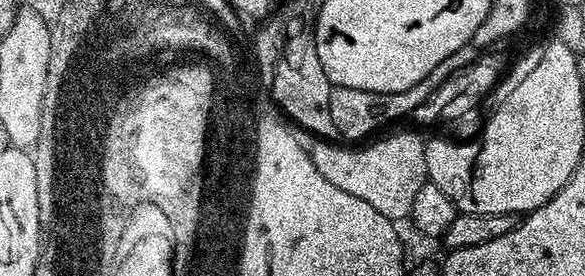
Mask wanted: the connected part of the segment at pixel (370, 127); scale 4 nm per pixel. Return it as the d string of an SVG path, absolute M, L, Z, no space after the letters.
M470 45L461 51L455 52L447 61L435 65L419 85L411 85L411 89L403 89L394 95L387 93L375 93L367 89L347 89L346 87L333 87L329 92L329 116L333 122L333 130L342 140L345 141L365 141L370 138L380 127L385 127L388 123L393 123L396 119L409 117L413 109L418 108L423 102L431 97L433 91L439 89L444 82L462 72L464 65L461 59L467 60L469 64L478 59L478 48Z

